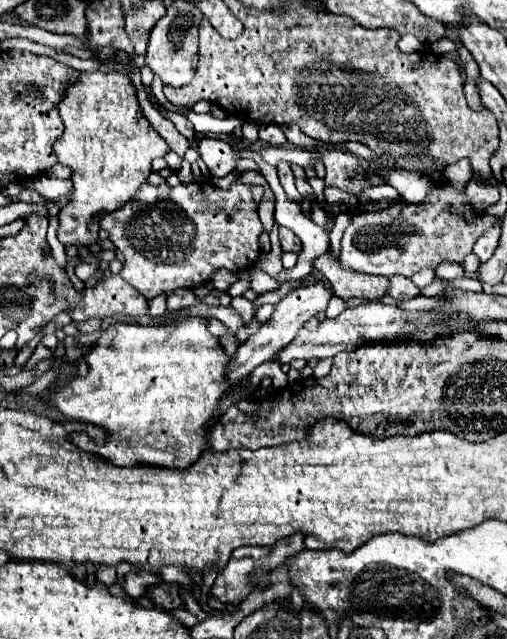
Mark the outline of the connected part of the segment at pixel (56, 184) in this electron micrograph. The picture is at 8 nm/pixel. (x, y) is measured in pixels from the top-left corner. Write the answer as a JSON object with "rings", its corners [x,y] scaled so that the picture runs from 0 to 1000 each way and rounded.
{"rings":[[[79,275],[71,282],[59,282],[59,285],[51,285],[51,291],[75,297],[75,304],[87,307],[87,310],[114,310],[122,304],[138,304],[142,300],[142,285],[138,282],[95,279],[95,275]]]}

